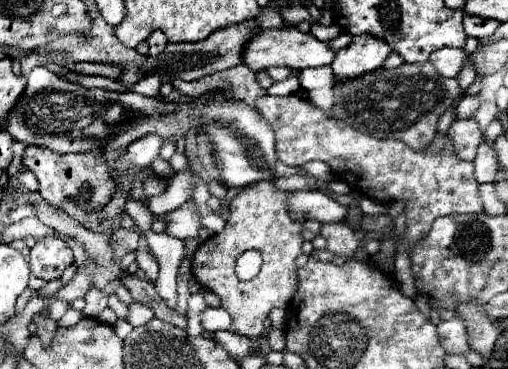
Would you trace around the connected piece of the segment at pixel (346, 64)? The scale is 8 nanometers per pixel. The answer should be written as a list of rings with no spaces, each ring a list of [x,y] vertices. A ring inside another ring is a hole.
[[[354,36],[348,48],[336,52],[332,62],[334,78],[336,82],[346,82],[372,72],[384,64],[388,54],[390,48],[386,48],[382,40],[374,40],[374,36]]]

